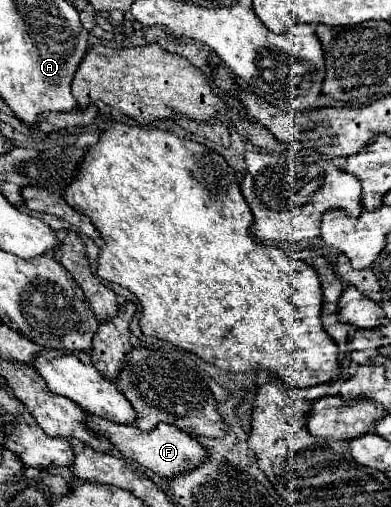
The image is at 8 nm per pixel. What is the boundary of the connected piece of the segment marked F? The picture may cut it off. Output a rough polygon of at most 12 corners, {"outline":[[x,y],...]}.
{"outline":[[86,415],[126,459],[170,479],[206,457],[194,437]]}

